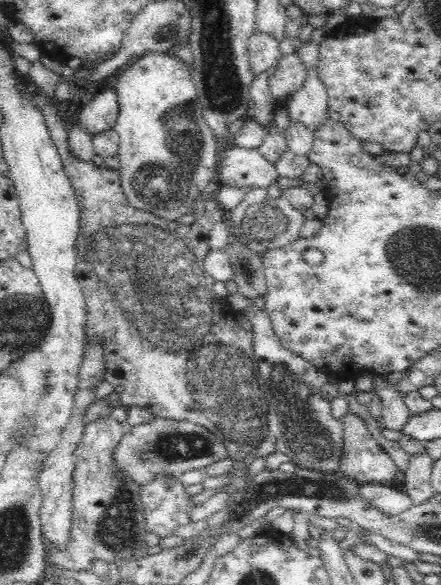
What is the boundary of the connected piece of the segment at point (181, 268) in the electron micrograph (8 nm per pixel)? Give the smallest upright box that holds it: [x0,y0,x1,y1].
[32,95,268,463]

